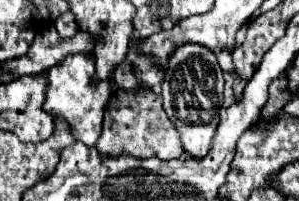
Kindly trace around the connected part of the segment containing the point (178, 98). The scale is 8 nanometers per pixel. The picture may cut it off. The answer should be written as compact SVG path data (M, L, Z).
M187 43L173 51L165 65L163 79L163 109L167 117L181 131L181 141L185 153L193 157L203 157L209 151L211 139L219 125L219 109L223 103L223 71L217 63L215 51L199 43Z

